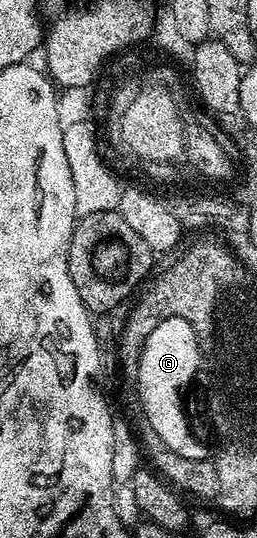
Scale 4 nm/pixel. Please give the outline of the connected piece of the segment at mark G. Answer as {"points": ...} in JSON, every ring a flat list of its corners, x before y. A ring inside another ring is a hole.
{"points":[[167,318,155,326,155,330,147,335,142,347,141,357,135,373,135,389,141,399,143,412,151,423,155,434,163,438,163,446,167,450,175,450,182,458,206,459,205,444,193,433,189,420,185,417,186,405,177,397,181,387,194,383,194,376,200,364,199,342,196,341,195,330,191,322,183,318]]}

